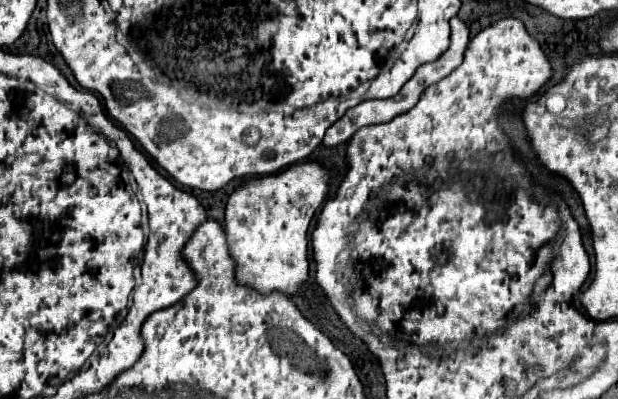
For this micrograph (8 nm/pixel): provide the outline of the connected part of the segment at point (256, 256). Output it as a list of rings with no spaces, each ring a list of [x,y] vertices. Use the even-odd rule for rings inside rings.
[[[298,163],[280,175],[248,181],[230,195],[224,231],[242,285],[252,285],[260,293],[298,293],[308,279],[308,225],[318,207],[326,201],[328,179],[330,171],[322,165]]]

